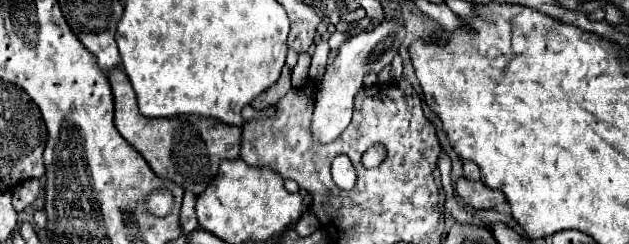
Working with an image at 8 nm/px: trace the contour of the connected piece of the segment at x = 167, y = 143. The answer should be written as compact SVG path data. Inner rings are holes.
M111 71L109 83L113 87L113 95L115 95L115 127L121 133L121 137L131 143L141 155L143 159L149 163L149 167L155 171L155 175L159 179L167 179L173 181L177 185L181 185L185 191L193 191L195 195L203 193L209 183L215 179L217 169L221 159L237 159L239 157L239 139L241 139L241 127L227 127L225 123L215 123L215 119L199 119L195 115L181 115L179 119L147 119L139 113L137 109L137 99L135 99L135 91L129 83L129 77L123 71Z

